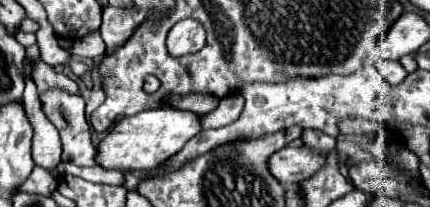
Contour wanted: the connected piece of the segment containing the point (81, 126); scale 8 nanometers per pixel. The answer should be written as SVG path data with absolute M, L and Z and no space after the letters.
M62 91L40 95L46 117L60 133L62 161L80 167L96 167L96 147L90 141L90 125L84 115L84 99Z

